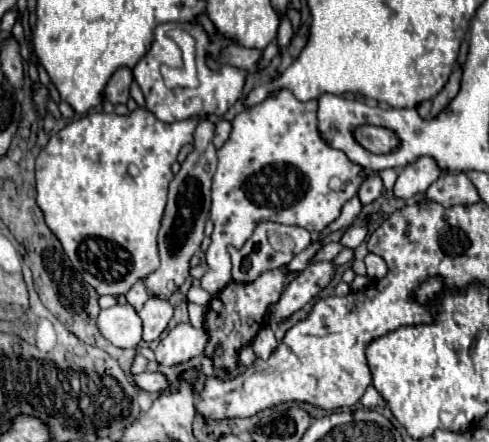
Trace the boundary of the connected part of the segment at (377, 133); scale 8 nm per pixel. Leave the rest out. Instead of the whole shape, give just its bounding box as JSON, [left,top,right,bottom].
[354,125,398,153]

